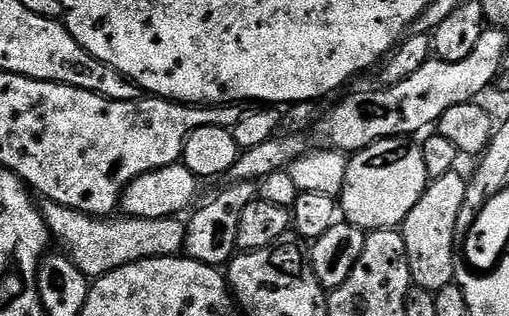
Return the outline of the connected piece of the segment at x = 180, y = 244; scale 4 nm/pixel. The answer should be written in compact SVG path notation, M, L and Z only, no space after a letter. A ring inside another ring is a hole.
M42 198L42 219L50 230L51 239L63 242L65 253L84 272L87 278L97 280L121 266L127 266L149 258L173 258L183 253L186 245L186 222L181 217L144 220L114 216L107 220L102 216L85 214Z

